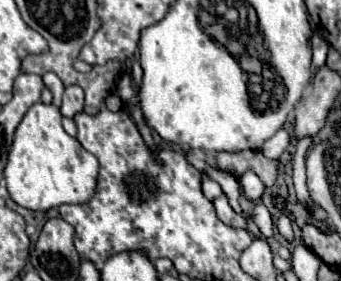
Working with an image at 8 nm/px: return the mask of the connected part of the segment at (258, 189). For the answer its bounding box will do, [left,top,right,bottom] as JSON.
[240,171,264,203]

